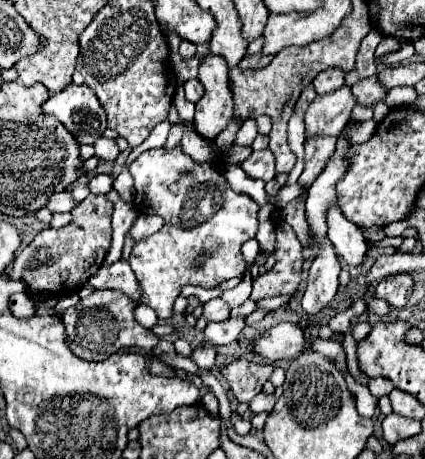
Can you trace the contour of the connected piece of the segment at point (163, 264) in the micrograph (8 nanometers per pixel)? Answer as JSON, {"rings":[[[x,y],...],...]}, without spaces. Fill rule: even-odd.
{"rings":[[[175,147],[173,151],[165,151],[165,149],[151,149],[141,153],[131,165],[129,165],[129,173],[135,179],[135,195],[137,195],[137,207],[141,213],[145,215],[159,215],[163,217],[163,227],[161,231],[157,231],[155,235],[151,235],[151,239],[143,239],[133,247],[133,253],[129,257],[129,265],[137,277],[137,281],[143,287],[143,303],[153,307],[157,317],[169,319],[173,315],[171,307],[173,301],[179,297],[181,289],[185,285],[201,285],[201,287],[215,287],[221,281],[227,281],[231,277],[241,277],[245,271],[245,259],[241,255],[241,245],[255,237],[257,233],[257,213],[259,213],[259,205],[247,197],[247,195],[239,195],[235,191],[231,191],[225,177],[223,177],[223,163],[197,163],[193,157],[185,155],[181,151],[181,147]],[[205,251],[211,257],[205,261],[205,265],[201,267],[201,271],[193,269],[193,261],[195,257]]]}

